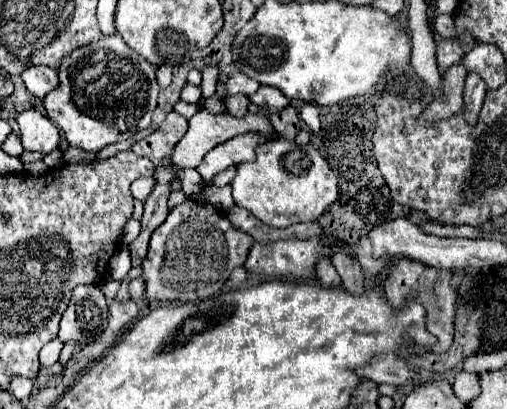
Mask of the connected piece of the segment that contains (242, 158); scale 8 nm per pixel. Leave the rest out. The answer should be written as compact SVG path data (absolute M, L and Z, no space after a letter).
M241 134L235 136L233 140L227 140L219 146L215 146L211 152L207 152L207 156L203 158L203 162L195 168L201 178L213 178L217 172L227 170L229 166L235 166L239 162L251 162L255 160L255 146L263 144L265 140L259 134Z

